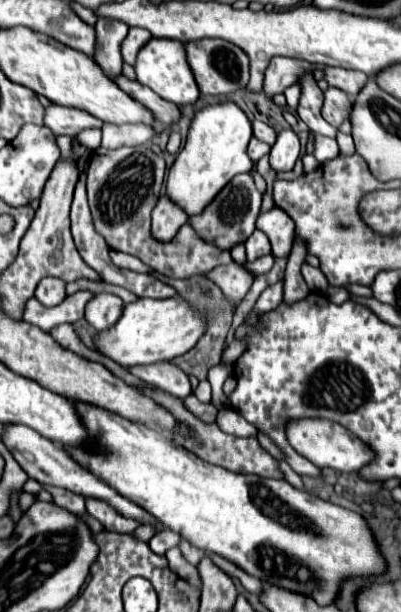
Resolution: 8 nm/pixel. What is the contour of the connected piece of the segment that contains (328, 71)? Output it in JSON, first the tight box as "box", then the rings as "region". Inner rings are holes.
{"box":[324,67,368,97],"region":[[[324,67],[324,79],[328,81],[330,87],[338,87],[344,93],[348,93],[350,97],[354,97],[358,93],[358,89],[362,89],[362,83],[368,79],[364,73],[352,71],[352,69],[338,69],[338,67]]]}

